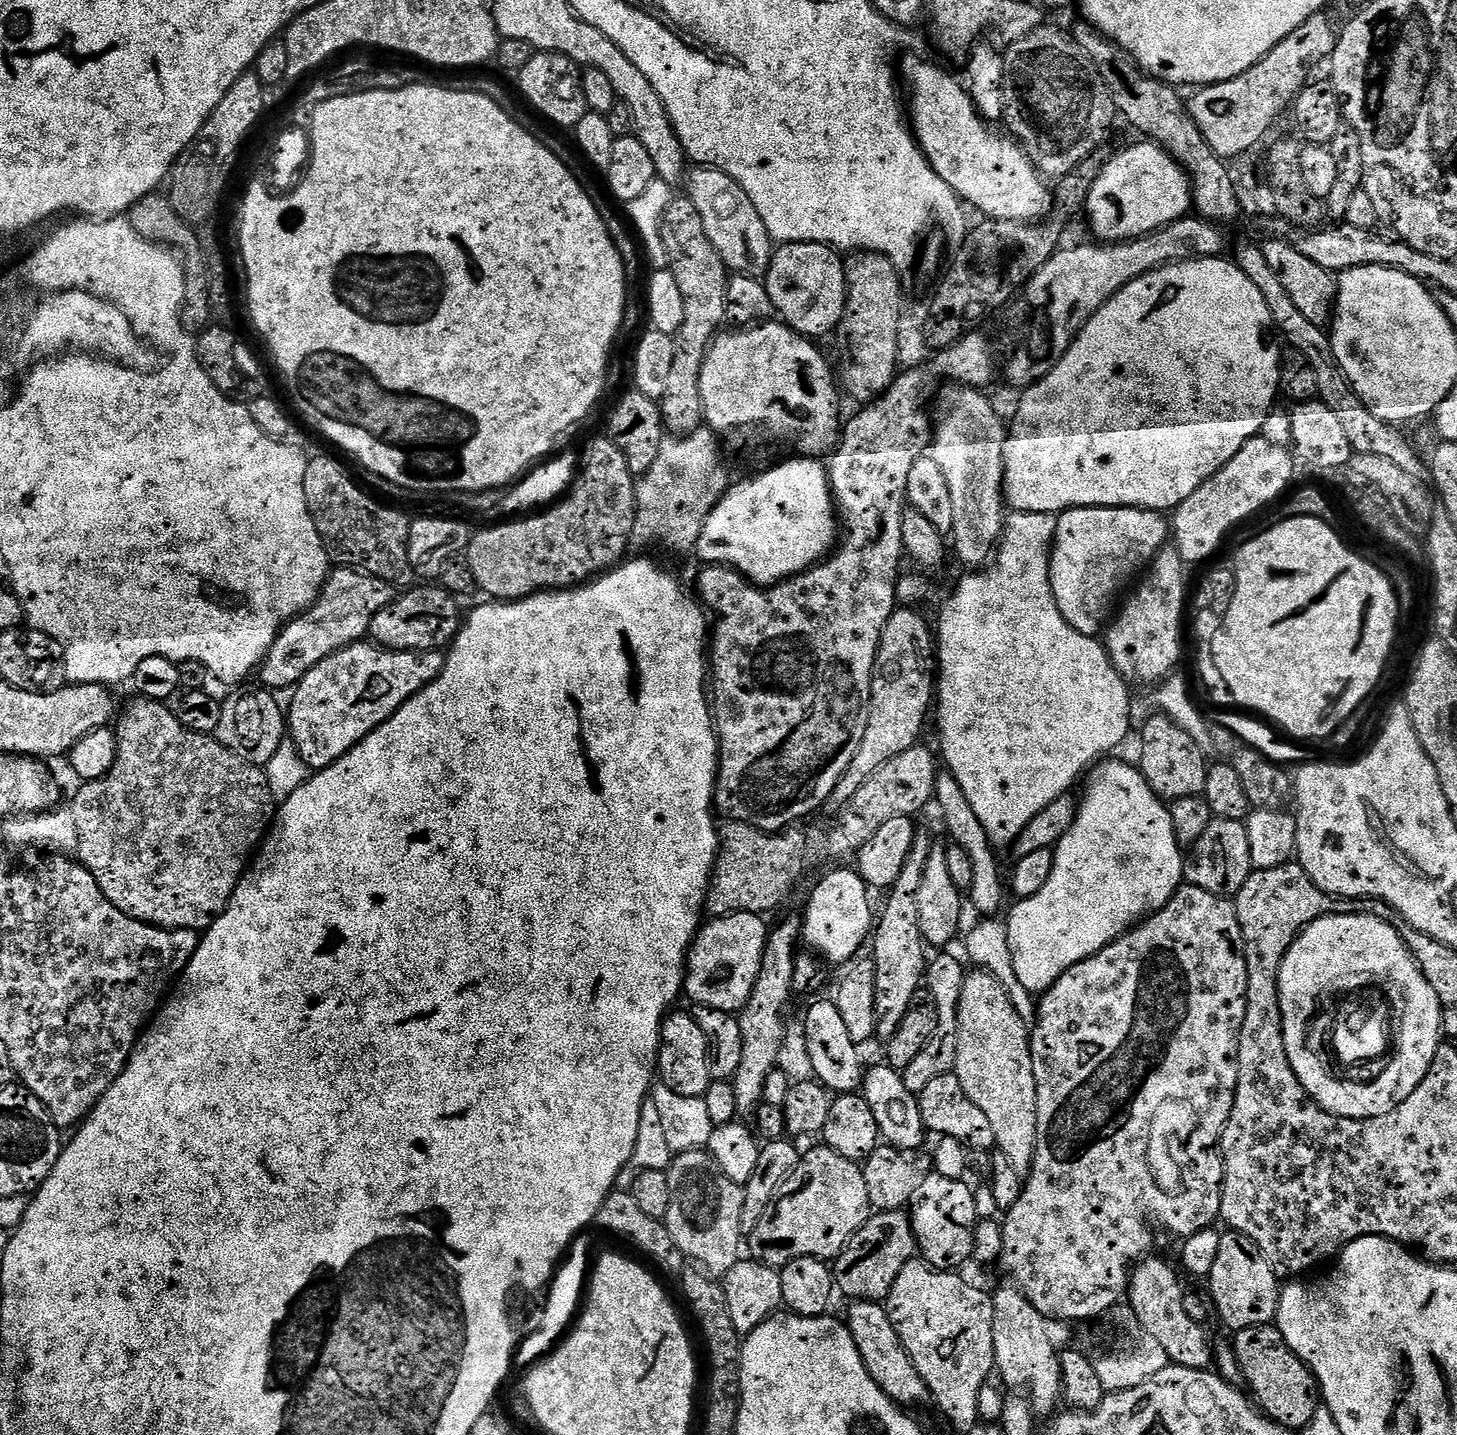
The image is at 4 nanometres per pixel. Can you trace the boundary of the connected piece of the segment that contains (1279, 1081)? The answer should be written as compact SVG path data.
M1296 862L1255 869L1239 890L1238 895L1234 897L1233 904L1238 914L1240 932L1243 934L1244 957L1247 964L1247 1014L1243 1019L1239 1036L1238 1058L1236 1059L1238 1086L1235 1087L1234 1104L1240 1104L1240 1092L1248 1092L1248 1096L1256 1096L1256 1092L1260 1092L1260 1096L1308 1096L1308 1092L1298 1082L1289 1064L1281 1024L1280 1000L1277 998L1277 974L1280 972L1286 950L1296 940L1301 929L1320 917L1338 913L1368 913L1394 926L1399 923L1399 916L1389 905L1380 900L1352 901L1328 896L1320 888L1314 886L1313 880Z

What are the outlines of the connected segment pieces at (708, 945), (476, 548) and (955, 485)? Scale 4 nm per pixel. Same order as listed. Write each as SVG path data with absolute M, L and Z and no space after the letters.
M735 912L723 918L712 918L697 931L696 939L686 957L683 995L692 999L693 1005L701 1004L714 1010L722 1010L739 1014L744 1011L746 1002L750 1002L750 994L754 990L754 982L758 980L761 966L762 950L768 941L769 925L764 925L765 917L754 912Z
M604 436L585 446L584 460L582 456L578 464L578 475L563 499L535 514L493 523L496 524L493 528L484 528L467 541L466 561L473 572L475 587L488 595L485 597L507 602L521 600L541 590L575 588L615 568L625 559L624 551L630 548L636 521L636 486L622 450L615 440Z
M967 386L959 389L961 392L952 392L944 400L944 417L940 421L935 421L934 435L930 445L931 459L938 462L938 470L942 470L946 477L946 486L950 486L950 502L954 505L954 522L950 533L950 544L956 547L956 556L964 564L969 564L969 569L976 570L981 566L987 565L993 559L994 553L1000 542L1000 535L1004 532L1004 522L1006 519L1006 501L1004 498L1004 437L1006 435L1006 424L1000 421L998 413L992 409L990 401L984 397L985 393L980 390L973 390Z

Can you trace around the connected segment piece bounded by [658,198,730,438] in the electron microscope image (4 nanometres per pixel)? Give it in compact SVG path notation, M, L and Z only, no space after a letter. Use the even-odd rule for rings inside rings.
M673 198L666 210L661 215L658 231L659 243L664 243L664 252L668 255L670 270L678 282L678 290L682 292L684 299L684 317L682 326L676 331L674 337L674 360L671 363L670 376L666 379L666 388L663 399L659 401L660 417L664 419L664 431L676 435L676 438L691 436L704 424L704 407L700 401L700 374L704 365L704 356L708 352L708 346L717 335L720 323L725 323L726 313L724 310L724 299L728 293L728 281L730 273L724 267L718 250L706 238L706 230L702 226L702 218L694 202L687 198Z

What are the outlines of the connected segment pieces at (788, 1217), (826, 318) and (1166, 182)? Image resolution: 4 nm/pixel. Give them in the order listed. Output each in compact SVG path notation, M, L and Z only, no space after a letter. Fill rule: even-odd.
M819 1147L801 1155L797 1167L777 1186L754 1230L746 1236L747 1255L760 1264L779 1270L803 1256L835 1261L849 1238L868 1221L870 1205L863 1167L832 1148Z
M780 244L768 264L766 287L773 309L792 331L809 338L835 333L848 297L844 260L837 249L827 244Z
M1140 143L1144 144L1132 144L1125 152L1113 154L1102 166L1098 182L1090 186L1086 217L1097 241L1119 244L1122 240L1137 240L1193 211L1192 181L1181 164L1160 145Z

